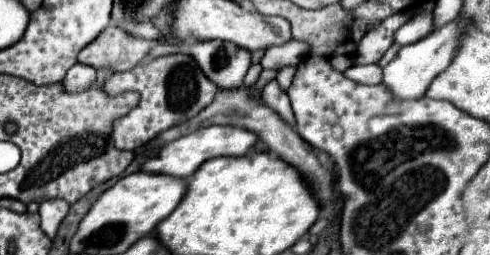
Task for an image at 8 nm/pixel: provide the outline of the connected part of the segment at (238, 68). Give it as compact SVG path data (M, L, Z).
M198 41L198 43L180 43L170 45L157 43L152 49L153 57L183 53L194 57L202 73L224 91L242 87L244 75L250 67L250 51L240 49L226 41Z

